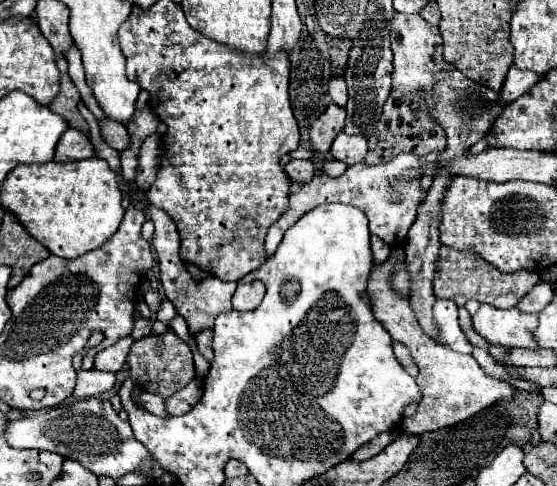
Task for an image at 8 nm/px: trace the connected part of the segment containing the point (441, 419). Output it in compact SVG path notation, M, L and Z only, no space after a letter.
M394 248L392 254L388 256L386 264L372 266L366 294L370 298L372 314L376 316L376 320L388 330L388 334L394 340L408 346L410 354L414 356L414 360L420 368L416 382L422 388L424 398L418 404L416 414L412 418L402 420L400 432L406 436L420 436L430 430L458 424L458 422L482 412L484 408L488 408L490 404L496 404L500 400L514 400L514 394L518 388L514 388L510 382L506 382L502 378L494 378L488 372L484 372L484 368L478 366L474 356L458 354L450 348L444 348L444 346L436 344L434 340L430 340L430 336L426 336L422 332L408 300L400 292L396 292L392 286L392 276L394 276L394 266L398 264L398 256L404 256L404 248Z

